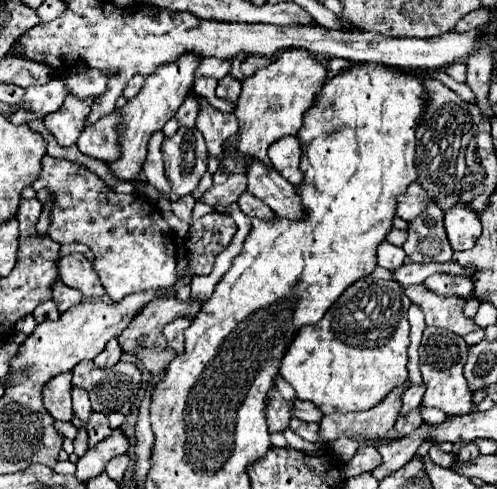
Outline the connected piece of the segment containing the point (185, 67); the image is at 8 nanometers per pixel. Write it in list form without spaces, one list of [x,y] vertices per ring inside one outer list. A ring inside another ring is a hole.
[[[182,54],[176,62],[160,66],[154,74],[146,76],[142,90],[138,92],[136,98],[128,100],[124,108],[120,108],[120,118],[122,122],[118,124],[120,132],[120,158],[114,162],[108,162],[110,172],[118,180],[128,180],[134,182],[142,174],[142,164],[146,160],[146,148],[148,140],[154,132],[162,130],[162,126],[174,118],[176,110],[184,102],[190,86],[194,84],[194,70],[200,66],[200,56],[196,54]]]

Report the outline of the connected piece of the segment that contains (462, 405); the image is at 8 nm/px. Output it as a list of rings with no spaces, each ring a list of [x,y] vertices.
[[[428,326],[422,336],[420,344],[420,372],[426,382],[426,392],[422,398],[422,406],[440,408],[448,414],[468,414],[472,412],[472,392],[468,388],[468,382],[464,380],[464,364],[468,356],[468,344],[462,336],[456,336],[454,332],[446,332],[442,328]]]

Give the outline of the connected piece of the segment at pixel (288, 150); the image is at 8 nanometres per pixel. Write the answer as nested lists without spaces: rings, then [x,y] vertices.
[[[278,140],[268,150],[272,166],[288,178],[292,184],[300,184],[304,176],[300,176],[300,140]]]

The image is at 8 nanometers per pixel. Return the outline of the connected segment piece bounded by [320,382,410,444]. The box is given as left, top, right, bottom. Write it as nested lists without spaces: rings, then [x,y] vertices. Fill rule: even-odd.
[[[410,382],[404,384],[404,388],[394,388],[380,404],[366,412],[326,414],[320,422],[320,436],[324,436],[328,442],[334,442],[338,436],[350,436],[360,440],[362,444],[366,444],[366,440],[362,440],[360,436],[384,436],[398,418],[400,400],[408,386]]]

